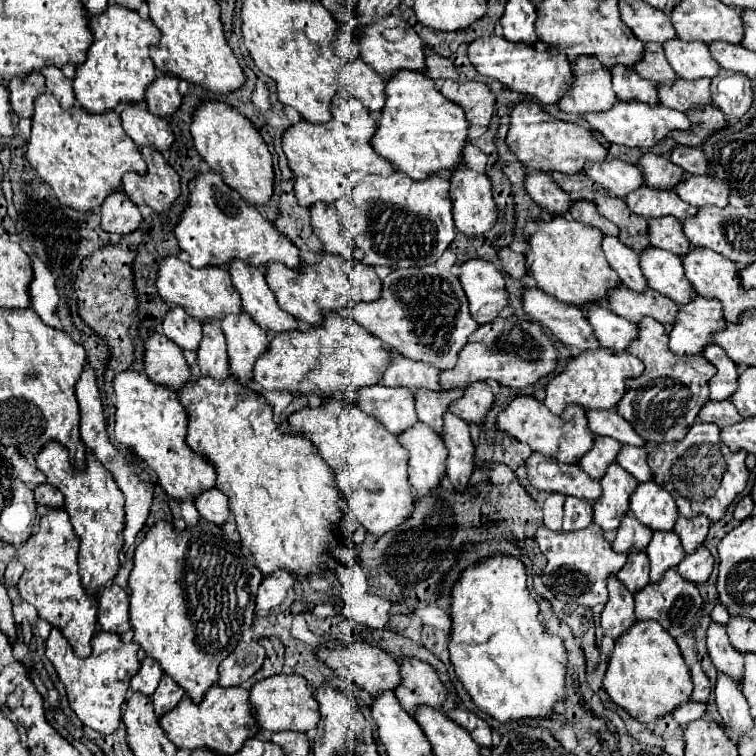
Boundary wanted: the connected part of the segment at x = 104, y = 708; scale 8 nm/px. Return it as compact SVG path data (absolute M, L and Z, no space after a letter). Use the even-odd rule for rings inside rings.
M52 627L50 637L46 641L46 657L54 663L58 677L66 687L70 705L74 713L80 717L80 721L84 721L84 725L100 733L112 733L118 729L122 719L122 703L126 699L126 689L130 685L130 679L140 669L138 649L140 645L124 643L116 633L106 633L98 629L92 637L92 655L80 659L72 653L72 647L62 637L62 633L56 627Z

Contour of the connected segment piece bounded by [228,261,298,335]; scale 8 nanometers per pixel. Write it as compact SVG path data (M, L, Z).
M232 261L232 269L228 271L232 275L234 287L242 295L244 311L250 313L252 319L262 329L270 331L268 335L298 329L296 319L278 307L276 297L268 289L260 269L252 269L252 265L244 265L244 261Z

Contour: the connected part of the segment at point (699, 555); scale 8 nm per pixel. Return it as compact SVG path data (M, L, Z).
M702 545L700 549L696 549L696 553L688 553L676 569L686 581L704 583L710 577L712 567L714 567L714 559L712 559L710 551Z

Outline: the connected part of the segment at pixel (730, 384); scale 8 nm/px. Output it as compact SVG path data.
M714 343L708 345L708 349L704 349L702 355L716 367L716 375L708 383L708 387L710 387L710 399L712 401L730 399L730 395L738 387L736 385L736 379L738 379L738 367L736 367L736 363L724 353L724 349L720 349Z

